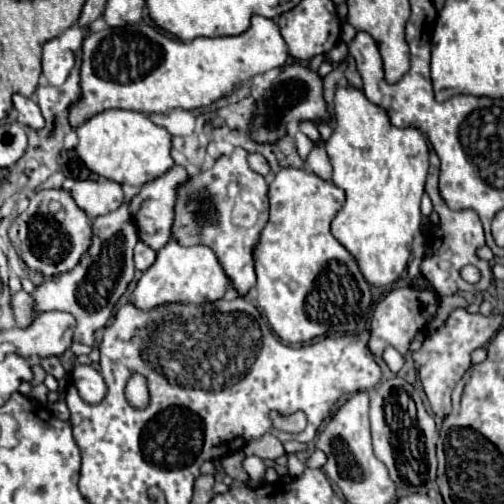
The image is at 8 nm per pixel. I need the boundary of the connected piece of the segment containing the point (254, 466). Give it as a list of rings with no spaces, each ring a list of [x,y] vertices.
[[[246,456],[244,462],[242,462],[242,466],[244,466],[244,470],[250,476],[248,486],[258,486],[260,480],[262,480],[262,476],[264,476],[264,462],[258,456]]]

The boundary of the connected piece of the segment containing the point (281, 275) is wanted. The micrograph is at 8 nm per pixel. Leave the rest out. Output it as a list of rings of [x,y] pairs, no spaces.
[[[282,168],[268,188],[270,218],[254,246],[258,304],[272,330],[288,344],[316,336],[356,332],[372,298],[352,254],[330,234],[330,222],[344,206],[344,190],[304,168]]]

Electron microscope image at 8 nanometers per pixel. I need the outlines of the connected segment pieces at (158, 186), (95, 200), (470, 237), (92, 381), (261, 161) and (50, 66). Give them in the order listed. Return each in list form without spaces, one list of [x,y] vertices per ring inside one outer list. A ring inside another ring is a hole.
[[[172,166],[164,176],[146,182],[130,202],[140,202],[138,210],[132,214],[134,224],[138,228],[138,238],[148,244],[152,250],[160,250],[170,240],[170,222],[174,220],[174,190],[178,182],[186,182],[188,174],[182,166]]]
[[[76,180],[76,184],[70,190],[74,202],[80,210],[84,210],[90,218],[108,214],[116,210],[124,202],[122,186],[108,180]]]
[[[430,148],[430,170],[428,170],[428,180],[426,180],[426,194],[430,196],[434,204],[434,212],[440,216],[440,226],[438,226],[438,238],[434,238],[434,242],[428,246],[426,258],[422,262],[422,274],[434,286],[434,290],[438,290],[440,296],[450,296],[456,292],[484,292],[492,284],[492,270],[488,262],[476,256],[476,248],[484,246],[482,222],[478,214],[474,214],[474,210],[454,212],[446,206],[446,202],[442,202],[442,196],[438,192],[438,166],[440,166],[440,160],[436,152]],[[466,264],[472,264],[480,270],[482,278],[478,284],[468,284],[460,278],[460,268]]]
[[[76,364],[76,368],[72,370],[72,380],[74,380],[74,386],[76,386],[80,398],[88,404],[98,404],[106,396],[104,378],[96,372],[94,366]]]
[[[250,154],[250,156],[248,156],[248,164],[250,164],[250,168],[252,168],[254,172],[258,172],[258,174],[262,174],[262,176],[268,176],[268,174],[270,174],[270,166],[268,166],[266,158],[262,158],[262,154]]]
[[[50,40],[44,44],[44,54],[42,54],[42,74],[52,86],[60,86],[70,70],[74,68],[74,54],[64,52],[58,46],[58,40]]]

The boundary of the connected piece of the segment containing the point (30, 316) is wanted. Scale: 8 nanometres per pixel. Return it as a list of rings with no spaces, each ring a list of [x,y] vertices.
[[[18,292],[12,296],[10,300],[10,306],[12,306],[12,312],[14,312],[14,320],[18,326],[26,326],[34,320],[34,310],[30,306],[30,294],[28,292]]]

